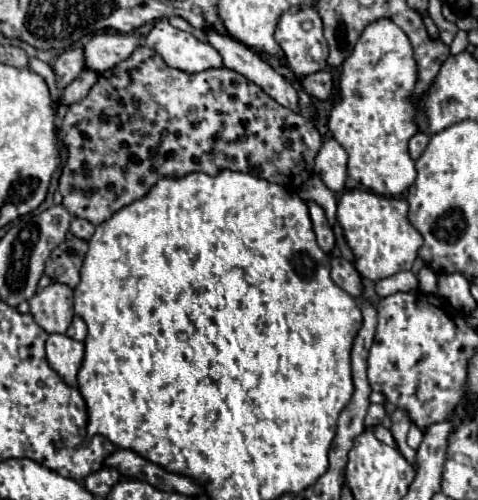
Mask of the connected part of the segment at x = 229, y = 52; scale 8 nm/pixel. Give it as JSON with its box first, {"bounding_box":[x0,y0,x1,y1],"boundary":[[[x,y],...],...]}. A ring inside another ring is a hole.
{"bounding_box":[205,29,299,113],"boundary":[[[205,29],[207,41],[215,51],[221,55],[223,65],[227,69],[233,69],[241,75],[245,75],[249,81],[253,81],[257,87],[261,87],[269,97],[273,97],[279,105],[291,107],[295,113],[299,113],[299,99],[293,85],[279,75],[267,61],[263,61],[259,55],[255,55],[251,49],[241,45],[229,35],[221,35],[215,29]]]}

